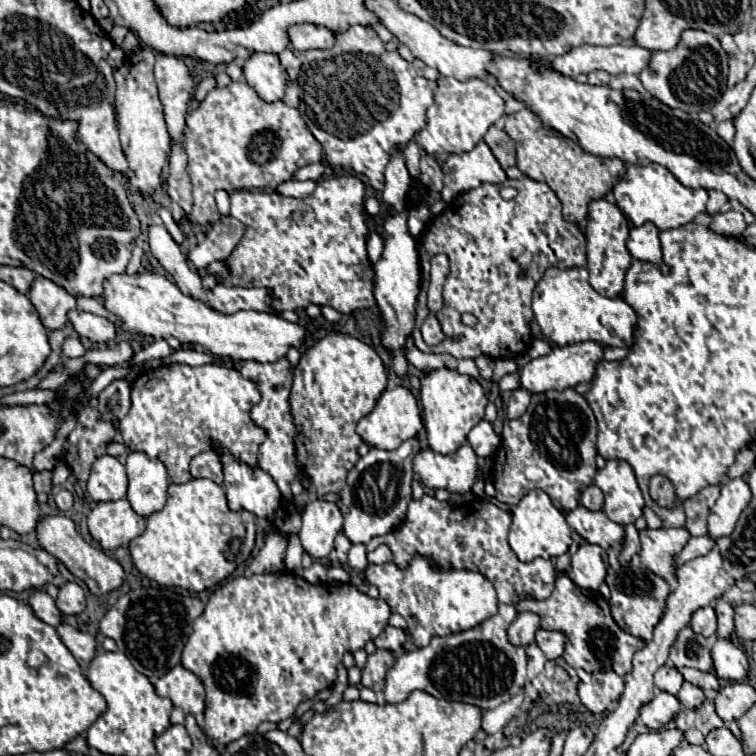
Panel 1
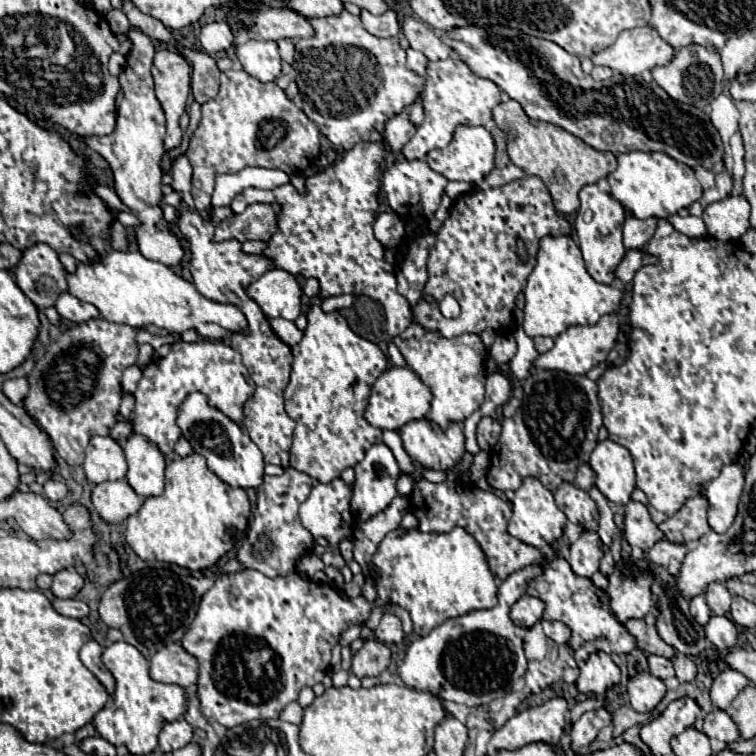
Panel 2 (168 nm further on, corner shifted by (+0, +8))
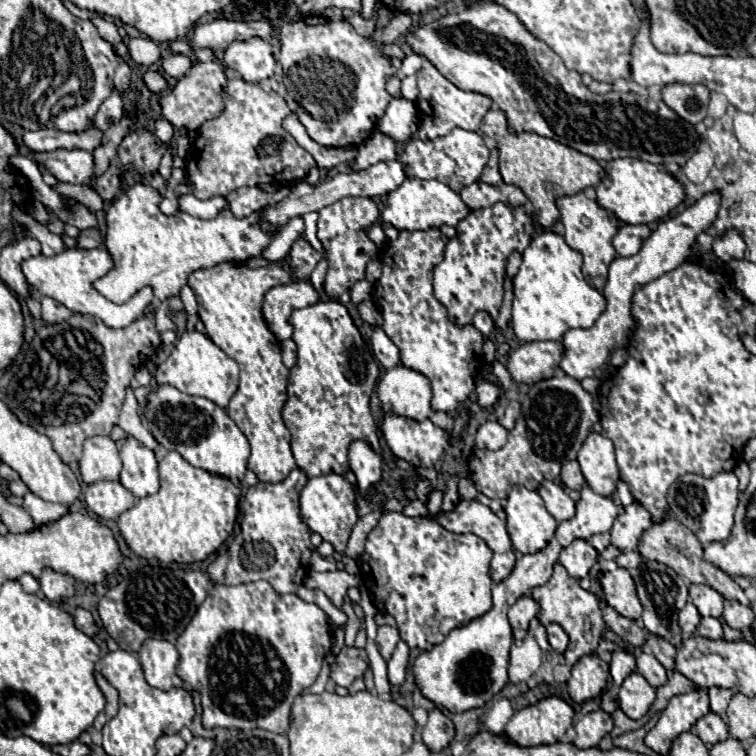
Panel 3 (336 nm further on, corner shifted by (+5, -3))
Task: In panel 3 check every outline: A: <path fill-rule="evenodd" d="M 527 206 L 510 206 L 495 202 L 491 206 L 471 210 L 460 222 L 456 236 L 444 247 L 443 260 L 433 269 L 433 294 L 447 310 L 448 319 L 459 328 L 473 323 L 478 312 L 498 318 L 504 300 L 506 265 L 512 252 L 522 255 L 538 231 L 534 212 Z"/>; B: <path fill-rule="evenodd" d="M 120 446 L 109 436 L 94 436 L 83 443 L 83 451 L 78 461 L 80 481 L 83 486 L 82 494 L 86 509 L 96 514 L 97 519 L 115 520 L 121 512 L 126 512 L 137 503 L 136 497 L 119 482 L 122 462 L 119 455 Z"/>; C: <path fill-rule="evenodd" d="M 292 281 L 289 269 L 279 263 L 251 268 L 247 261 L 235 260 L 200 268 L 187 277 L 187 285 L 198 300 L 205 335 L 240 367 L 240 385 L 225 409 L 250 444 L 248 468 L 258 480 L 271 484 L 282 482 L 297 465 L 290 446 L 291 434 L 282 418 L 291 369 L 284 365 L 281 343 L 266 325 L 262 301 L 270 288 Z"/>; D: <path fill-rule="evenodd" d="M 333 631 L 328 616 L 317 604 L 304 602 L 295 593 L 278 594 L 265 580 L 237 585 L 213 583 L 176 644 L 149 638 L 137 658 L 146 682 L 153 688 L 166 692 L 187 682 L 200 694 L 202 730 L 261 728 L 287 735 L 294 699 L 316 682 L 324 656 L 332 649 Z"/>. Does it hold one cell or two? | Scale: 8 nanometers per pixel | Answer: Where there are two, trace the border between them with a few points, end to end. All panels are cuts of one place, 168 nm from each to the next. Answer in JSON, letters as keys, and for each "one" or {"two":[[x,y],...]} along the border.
{"A":"one","B":{"two":[[118,481],[103,479],[83,486]]},"C":"one","D":{"two":[[175,644],[175,649],[179,655],[175,672],[184,682]]}}

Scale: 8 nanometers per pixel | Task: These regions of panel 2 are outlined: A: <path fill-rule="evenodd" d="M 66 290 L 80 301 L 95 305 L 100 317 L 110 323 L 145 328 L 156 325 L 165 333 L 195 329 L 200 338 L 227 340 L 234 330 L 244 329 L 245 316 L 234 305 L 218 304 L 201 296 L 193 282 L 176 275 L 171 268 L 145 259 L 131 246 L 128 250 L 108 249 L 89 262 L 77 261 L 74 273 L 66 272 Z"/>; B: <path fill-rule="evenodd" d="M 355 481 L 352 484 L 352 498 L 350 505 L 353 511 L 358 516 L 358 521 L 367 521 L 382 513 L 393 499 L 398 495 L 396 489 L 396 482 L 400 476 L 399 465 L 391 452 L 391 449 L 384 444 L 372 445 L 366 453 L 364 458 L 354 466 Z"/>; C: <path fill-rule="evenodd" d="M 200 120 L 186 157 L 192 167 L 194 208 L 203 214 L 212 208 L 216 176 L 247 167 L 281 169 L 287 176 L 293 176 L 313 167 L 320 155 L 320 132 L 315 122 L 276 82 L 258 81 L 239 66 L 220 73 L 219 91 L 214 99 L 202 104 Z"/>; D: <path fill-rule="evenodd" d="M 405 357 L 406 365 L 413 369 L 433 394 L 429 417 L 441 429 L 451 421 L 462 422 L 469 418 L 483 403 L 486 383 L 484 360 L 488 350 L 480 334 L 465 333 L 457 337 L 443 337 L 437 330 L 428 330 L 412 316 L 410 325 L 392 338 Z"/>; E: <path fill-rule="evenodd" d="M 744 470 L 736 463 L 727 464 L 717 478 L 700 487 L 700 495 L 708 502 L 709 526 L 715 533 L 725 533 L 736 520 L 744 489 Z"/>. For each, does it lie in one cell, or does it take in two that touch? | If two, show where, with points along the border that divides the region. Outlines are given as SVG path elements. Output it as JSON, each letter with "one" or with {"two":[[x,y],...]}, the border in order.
{"A":"one","B":"one","C":"one","D":"one","E":"one"}

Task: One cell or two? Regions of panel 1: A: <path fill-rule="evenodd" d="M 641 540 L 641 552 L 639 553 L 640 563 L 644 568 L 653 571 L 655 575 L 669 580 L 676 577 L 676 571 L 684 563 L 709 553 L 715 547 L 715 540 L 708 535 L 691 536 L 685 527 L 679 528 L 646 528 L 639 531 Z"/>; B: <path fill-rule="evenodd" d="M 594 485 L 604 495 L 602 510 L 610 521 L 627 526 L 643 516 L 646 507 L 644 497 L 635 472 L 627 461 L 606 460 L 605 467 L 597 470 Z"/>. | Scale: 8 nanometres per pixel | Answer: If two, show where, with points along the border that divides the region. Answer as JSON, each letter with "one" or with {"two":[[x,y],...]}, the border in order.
{"A":{"two":[[691,537],[675,557],[679,565]]},"B":"one"}

